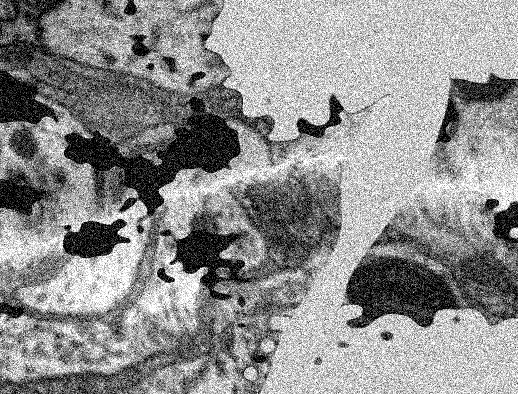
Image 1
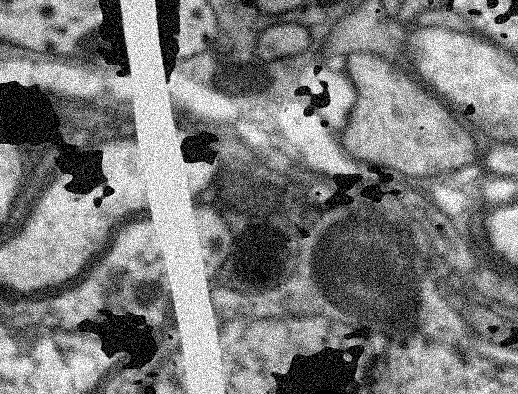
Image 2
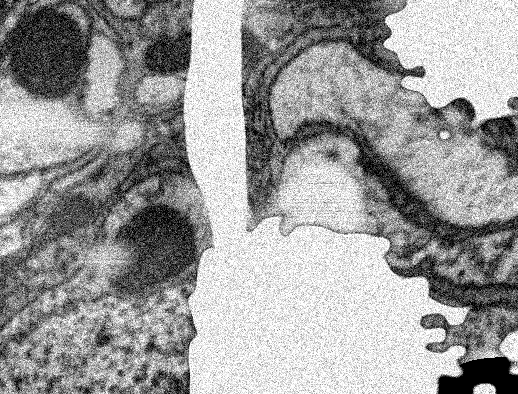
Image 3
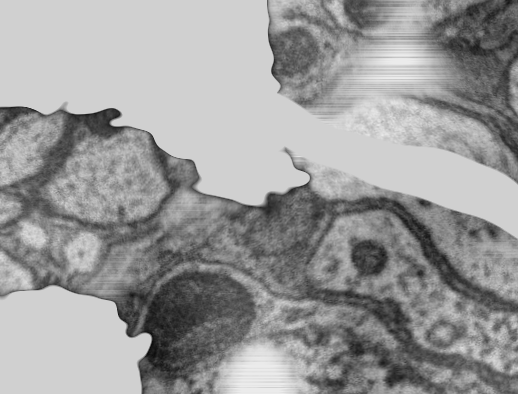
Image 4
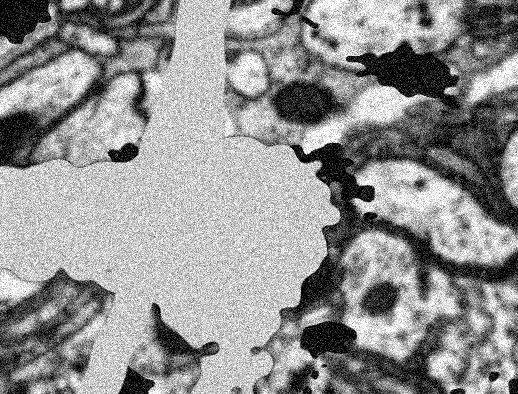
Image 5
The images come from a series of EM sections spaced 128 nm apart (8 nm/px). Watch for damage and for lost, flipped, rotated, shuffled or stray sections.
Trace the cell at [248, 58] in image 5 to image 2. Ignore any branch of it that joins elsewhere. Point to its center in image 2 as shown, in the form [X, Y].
[290, 39]

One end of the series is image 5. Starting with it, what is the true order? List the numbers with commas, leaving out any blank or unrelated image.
5, 2, 4, 1, 3

